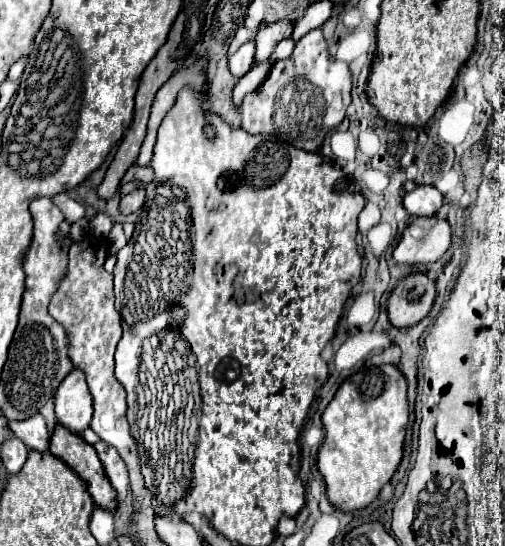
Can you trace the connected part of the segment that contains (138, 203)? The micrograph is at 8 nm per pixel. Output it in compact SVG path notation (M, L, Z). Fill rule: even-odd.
M138 186L138 188L134 188L130 194L122 196L122 200L120 200L120 210L122 210L124 214L136 212L136 210L140 210L140 208L144 206L144 198L146 198L146 190L144 190L142 186Z

